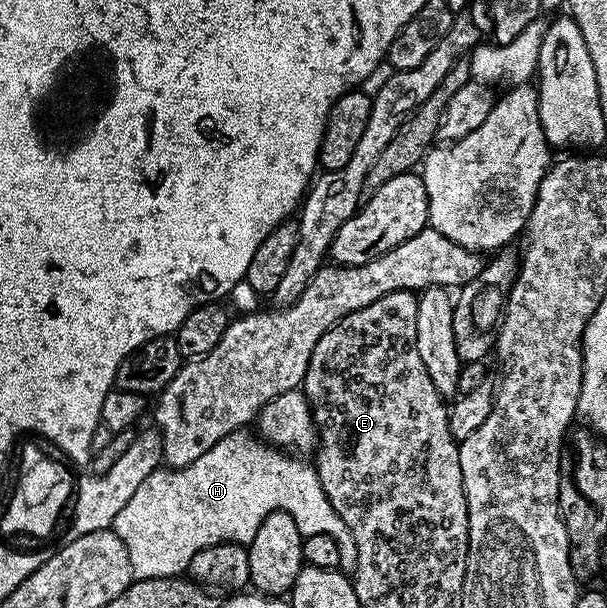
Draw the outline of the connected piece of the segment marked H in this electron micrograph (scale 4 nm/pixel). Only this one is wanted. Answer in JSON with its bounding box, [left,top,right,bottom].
[113,430,357,580]

